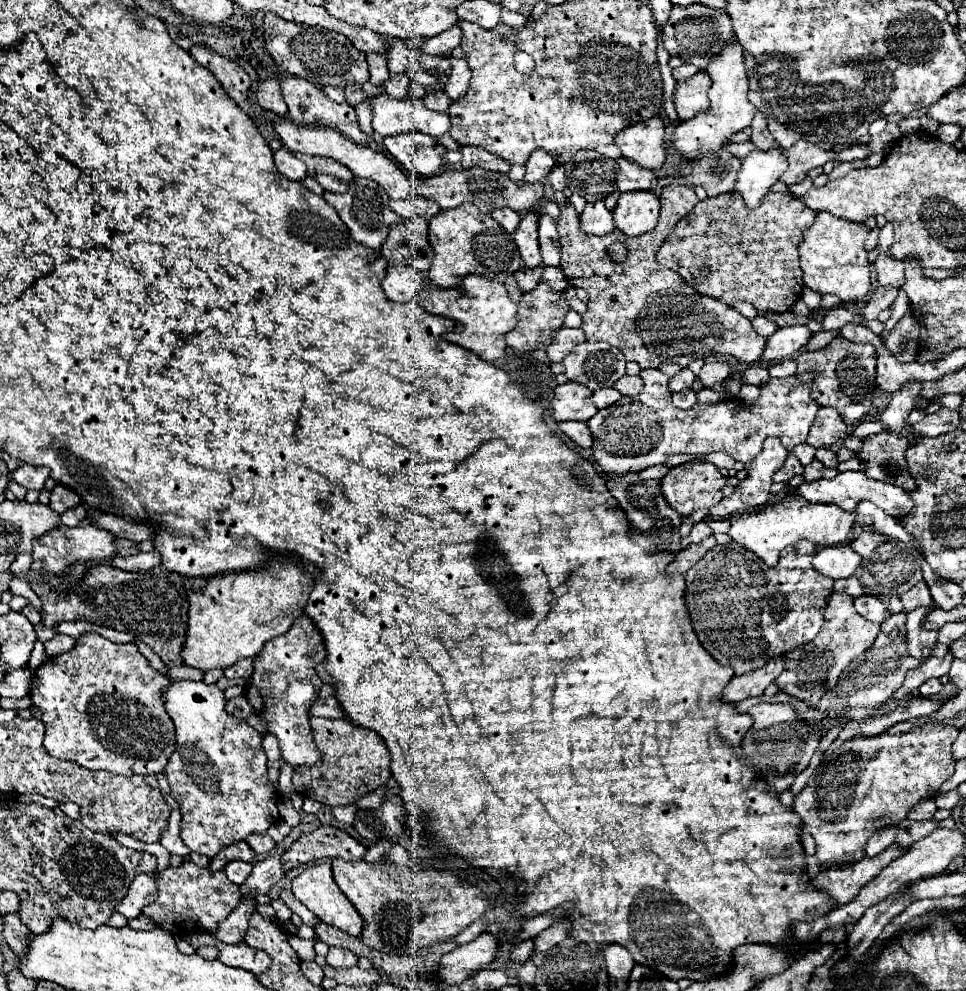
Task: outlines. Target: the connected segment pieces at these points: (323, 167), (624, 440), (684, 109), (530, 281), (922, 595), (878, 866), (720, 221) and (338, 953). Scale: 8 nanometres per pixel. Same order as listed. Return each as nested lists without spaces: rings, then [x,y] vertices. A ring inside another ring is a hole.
[[[295,154],[299,160],[303,160],[309,168],[309,174],[315,176],[315,174],[329,174],[329,176],[335,176],[343,182],[351,182],[353,180],[353,174],[349,170],[343,168],[343,164],[337,164],[335,160],[329,160],[329,158],[315,158],[315,156],[307,156],[307,154]]]
[[[641,370],[639,376],[645,382],[641,394],[621,396],[617,404],[599,410],[587,422],[593,434],[593,458],[599,470],[609,478],[663,464],[671,454],[709,454],[723,450],[747,464],[761,452],[761,444],[769,436],[779,438],[791,453],[797,444],[805,443],[819,408],[809,396],[817,372],[769,378],[759,386],[761,394],[751,406],[739,400],[721,400],[715,404],[697,404],[691,410],[677,410],[673,406],[667,388],[669,378],[661,370]]]
[[[699,72],[675,84],[673,104],[679,120],[689,120],[695,114],[705,112],[709,108],[709,98],[707,98],[709,86],[711,86],[711,78],[707,72]]]
[[[543,266],[517,270],[517,272],[515,272],[515,280],[517,280],[517,284],[519,284],[519,288],[521,288],[523,292],[529,292],[529,290],[533,290],[533,288],[541,282],[541,272],[543,272]]]
[[[925,582],[915,584],[909,592],[905,592],[905,594],[901,596],[901,602],[903,602],[905,610],[913,610],[913,608],[917,608],[917,606],[925,606],[925,604],[929,604],[931,600],[933,600],[933,598],[931,598],[929,588],[927,588]]]
[[[895,842],[887,850],[883,850],[881,854],[877,854],[873,858],[863,856],[849,868],[823,870],[817,878],[811,880],[811,884],[815,888],[819,888],[821,892],[837,898],[837,906],[843,906],[843,904],[851,902],[869,880],[873,880],[885,866],[889,866],[903,852],[905,852],[905,848],[901,848]]]
[[[735,190],[725,192],[699,202],[667,236],[657,252],[657,260],[661,266],[679,272],[683,280],[697,292],[713,296],[729,306],[737,300],[745,300],[757,310],[791,312],[793,304],[801,298],[803,292],[797,246],[801,242],[803,230],[809,228],[813,220],[815,212],[789,192],[769,192],[765,200],[761,200],[757,212],[749,212],[745,204],[741,204],[741,196],[737,196]]]
[[[329,948],[329,954],[327,954],[327,964],[331,968],[351,968],[357,964],[357,956],[349,950],[343,950],[343,948]]]

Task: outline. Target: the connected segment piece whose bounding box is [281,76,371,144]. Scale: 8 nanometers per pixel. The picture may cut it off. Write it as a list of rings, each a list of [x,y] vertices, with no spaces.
[[[285,76],[281,78],[281,88],[283,88],[283,98],[287,102],[287,108],[289,108],[289,116],[293,122],[297,124],[319,124],[319,126],[331,126],[331,128],[337,128],[341,134],[345,134],[347,138],[351,138],[353,142],[357,144],[363,144],[363,142],[371,142],[371,138],[367,138],[361,130],[359,130],[359,124],[357,124],[357,114],[355,110],[349,106],[349,104],[337,104],[333,100],[329,100],[325,96],[325,92],[315,86],[313,82],[305,80],[305,78],[297,78],[297,76]]]

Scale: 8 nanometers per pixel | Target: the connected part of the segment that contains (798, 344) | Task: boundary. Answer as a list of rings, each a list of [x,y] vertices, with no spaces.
[[[789,326],[779,328],[771,338],[761,356],[765,362],[781,362],[785,358],[793,358],[799,350],[803,350],[811,338],[811,330],[807,326]]]

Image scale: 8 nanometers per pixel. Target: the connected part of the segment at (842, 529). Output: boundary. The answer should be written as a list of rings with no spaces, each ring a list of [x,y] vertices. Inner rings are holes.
[[[785,496],[777,504],[769,504],[759,510],[735,516],[727,534],[733,538],[733,542],[755,552],[767,566],[773,568],[779,560],[781,550],[797,540],[813,540],[819,546],[843,544],[849,530],[853,528],[855,516],[855,512],[847,512],[835,504],[813,504],[801,496]]]

